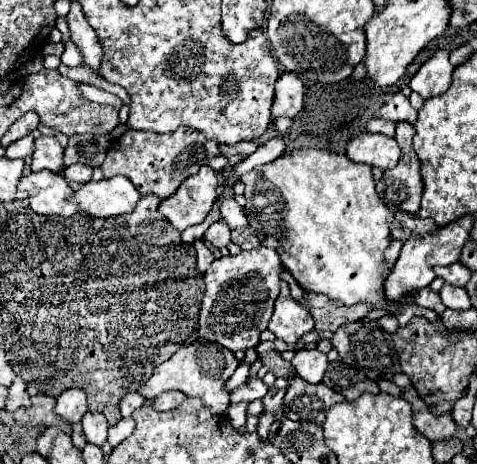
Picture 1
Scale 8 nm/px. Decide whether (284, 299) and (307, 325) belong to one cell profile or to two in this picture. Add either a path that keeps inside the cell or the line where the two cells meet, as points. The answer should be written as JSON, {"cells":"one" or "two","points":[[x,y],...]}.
{"cells":"one","points":[[294,314]]}

